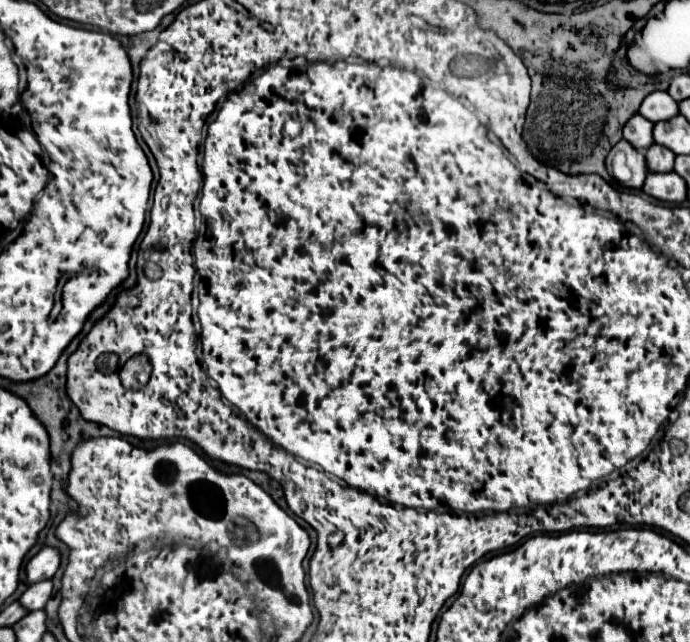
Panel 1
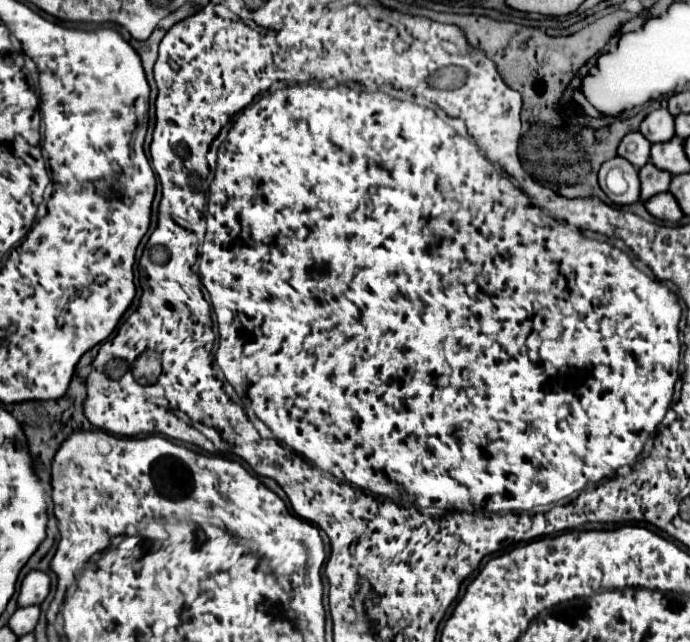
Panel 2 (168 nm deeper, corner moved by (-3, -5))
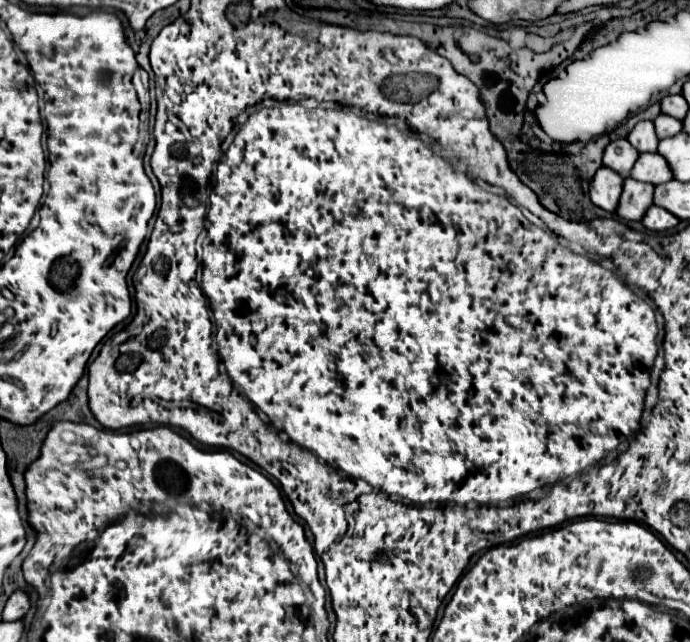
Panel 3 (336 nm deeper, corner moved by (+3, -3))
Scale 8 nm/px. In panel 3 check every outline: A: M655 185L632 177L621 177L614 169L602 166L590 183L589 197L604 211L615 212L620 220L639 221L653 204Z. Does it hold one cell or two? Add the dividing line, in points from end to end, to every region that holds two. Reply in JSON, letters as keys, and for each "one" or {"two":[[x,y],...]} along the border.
{"A":{"two":[[624,178],[620,195],[615,211]]}}

